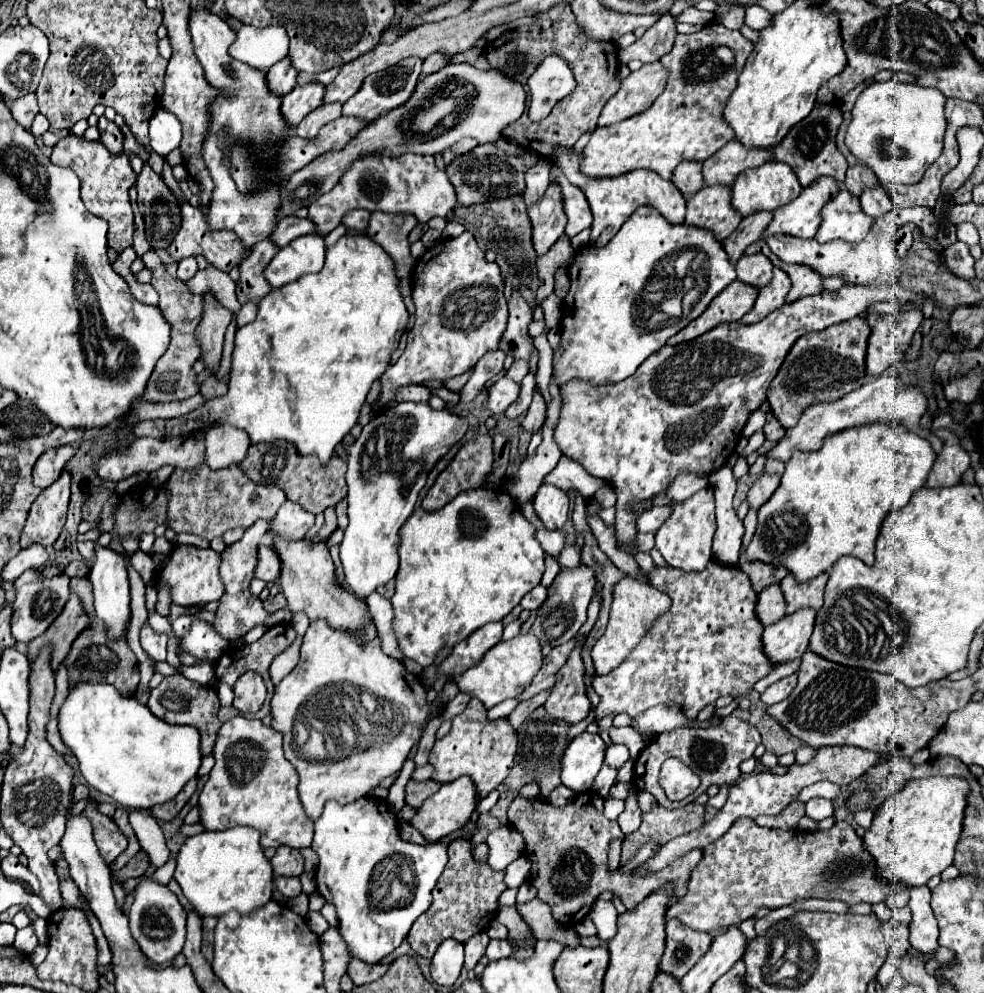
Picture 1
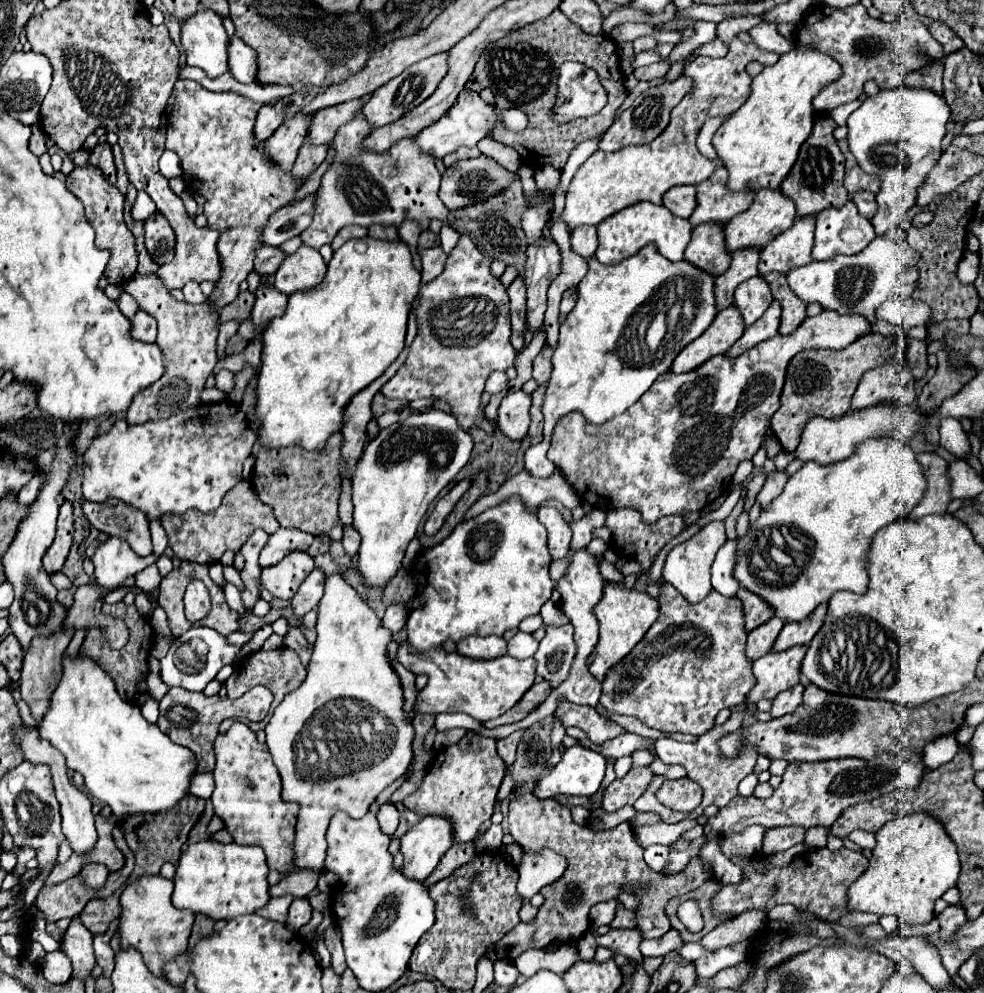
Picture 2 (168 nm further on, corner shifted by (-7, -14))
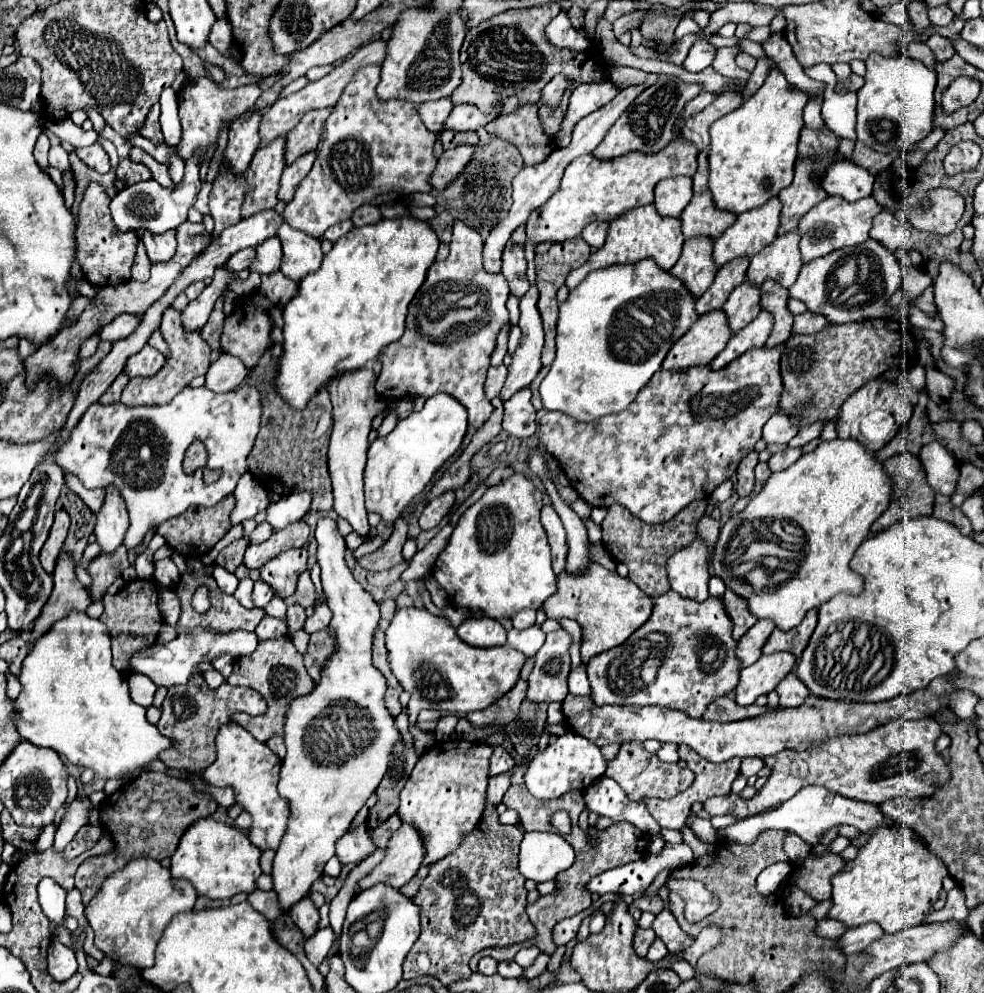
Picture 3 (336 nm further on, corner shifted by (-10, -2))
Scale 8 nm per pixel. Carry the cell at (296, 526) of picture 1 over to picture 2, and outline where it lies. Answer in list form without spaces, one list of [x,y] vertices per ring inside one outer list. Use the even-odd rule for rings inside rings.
[[[292,527],[278,529],[274,535],[270,535],[270,539],[268,539],[268,543],[260,555],[260,565],[262,567],[276,565],[292,551],[308,551],[312,541],[314,541],[314,537],[306,531],[292,529]]]

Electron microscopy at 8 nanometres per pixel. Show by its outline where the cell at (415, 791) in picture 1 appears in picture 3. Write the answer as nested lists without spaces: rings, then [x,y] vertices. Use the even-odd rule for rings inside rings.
[[[393,815],[391,819],[387,819],[387,823],[383,823],[381,827],[377,827],[377,829],[371,833],[371,835],[375,835],[375,837],[373,837],[373,839],[375,839],[375,841],[373,841],[375,847],[377,847],[377,849],[383,849],[383,847],[387,845],[387,839],[391,837],[391,833],[393,833],[399,825],[401,825],[401,821],[397,819],[397,815]]]

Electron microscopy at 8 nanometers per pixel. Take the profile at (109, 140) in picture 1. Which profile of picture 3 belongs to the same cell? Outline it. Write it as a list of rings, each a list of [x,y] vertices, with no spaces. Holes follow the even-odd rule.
[[[93,143],[93,145],[89,145],[89,147],[77,149],[75,153],[77,153],[77,157],[79,157],[85,165],[89,165],[91,169],[95,169],[97,173],[107,173],[107,171],[109,171],[109,157],[107,157],[107,153],[101,149],[99,143]]]

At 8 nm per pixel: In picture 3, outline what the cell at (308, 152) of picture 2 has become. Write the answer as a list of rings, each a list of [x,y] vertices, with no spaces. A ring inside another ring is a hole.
[[[311,151],[307,155],[301,155],[293,165],[285,167],[285,171],[281,175],[281,185],[279,185],[279,191],[277,191],[279,201],[289,203],[293,199],[293,193],[297,191],[297,185],[307,175],[307,171],[313,167],[313,161],[315,161],[315,151]]]

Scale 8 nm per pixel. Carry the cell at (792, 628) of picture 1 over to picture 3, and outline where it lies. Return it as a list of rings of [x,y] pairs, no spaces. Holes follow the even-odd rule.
[[[785,651],[775,655],[761,655],[757,663],[743,669],[739,675],[739,685],[735,689],[735,703],[753,705],[759,695],[769,695],[775,691],[779,681],[795,667],[795,657]]]

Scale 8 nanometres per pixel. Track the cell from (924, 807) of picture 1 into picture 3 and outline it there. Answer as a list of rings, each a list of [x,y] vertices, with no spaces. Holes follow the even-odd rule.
[[[881,827],[859,847],[857,857],[831,877],[833,905],[827,917],[841,921],[847,929],[873,921],[881,925],[883,933],[899,933],[923,923],[931,913],[943,887],[943,877],[947,877],[947,867],[929,853],[923,841],[911,841],[905,827]]]

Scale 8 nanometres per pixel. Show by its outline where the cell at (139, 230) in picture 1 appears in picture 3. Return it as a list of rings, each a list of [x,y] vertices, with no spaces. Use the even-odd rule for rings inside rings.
[[[139,241],[137,255],[135,255],[135,263],[133,263],[133,271],[131,271],[131,279],[133,281],[147,281],[149,279],[149,269],[151,269],[151,261],[147,259],[145,247]]]

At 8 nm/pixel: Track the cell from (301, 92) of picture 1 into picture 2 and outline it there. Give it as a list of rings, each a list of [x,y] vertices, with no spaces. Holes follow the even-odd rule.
[[[298,111],[294,117],[284,121],[270,139],[264,141],[264,145],[268,147],[268,153],[272,155],[272,159],[276,159],[276,163],[280,163],[280,167],[288,167],[288,171],[292,169],[298,149],[302,147],[308,135],[312,117],[314,117],[312,113]]]

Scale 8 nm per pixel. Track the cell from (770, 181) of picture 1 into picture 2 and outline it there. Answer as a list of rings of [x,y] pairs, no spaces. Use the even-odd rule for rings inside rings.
[[[760,189],[754,195],[752,205],[726,223],[726,247],[730,251],[750,245],[768,245],[776,235],[786,231],[796,219],[796,205],[780,189]]]

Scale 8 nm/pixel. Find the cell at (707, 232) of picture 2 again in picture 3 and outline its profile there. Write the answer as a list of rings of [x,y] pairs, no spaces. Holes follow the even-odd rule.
[[[689,239],[683,245],[679,261],[669,271],[689,289],[689,293],[695,299],[699,299],[709,289],[717,273],[717,267],[711,259],[711,251],[713,251],[711,239]]]

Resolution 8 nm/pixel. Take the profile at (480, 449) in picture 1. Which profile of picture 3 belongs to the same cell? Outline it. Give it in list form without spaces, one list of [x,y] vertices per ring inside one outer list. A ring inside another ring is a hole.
[[[447,491],[447,493],[439,495],[437,499],[433,499],[433,501],[423,509],[423,513],[421,513],[421,517],[419,517],[419,527],[421,527],[423,531],[429,531],[429,529],[437,527],[437,525],[443,521],[443,517],[449,515],[449,511],[451,511],[453,505],[455,505],[455,493],[453,493],[453,491]]]

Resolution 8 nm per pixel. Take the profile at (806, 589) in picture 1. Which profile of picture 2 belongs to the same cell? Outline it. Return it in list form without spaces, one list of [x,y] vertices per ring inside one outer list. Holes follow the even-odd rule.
[[[820,603],[816,607],[816,611],[812,611],[812,615],[808,615],[802,621],[788,621],[784,625],[784,629],[780,631],[776,643],[774,643],[774,651],[784,651],[786,647],[794,647],[794,645],[808,645],[812,641],[812,637],[816,635],[816,631],[822,627],[824,623],[824,615],[826,615],[828,603]]]

